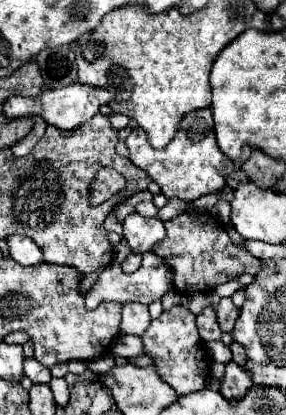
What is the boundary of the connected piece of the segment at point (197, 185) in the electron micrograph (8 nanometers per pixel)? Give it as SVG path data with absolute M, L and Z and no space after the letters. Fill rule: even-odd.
M197 109L187 113L181 119L181 125L175 133L175 137L171 139L171 143L165 149L153 149L147 133L137 127L131 131L131 135L127 137L127 147L129 147L129 159L141 167L143 171L149 173L149 177L159 183L161 193L171 199L171 197L179 197L183 201L195 201L203 195L215 193L225 185L225 175L229 169L233 169L233 165L241 165L245 161L245 157L249 157L251 147L243 149L243 157L235 163L231 159L227 159L217 141L215 141L215 131L213 131L213 115L211 109Z

